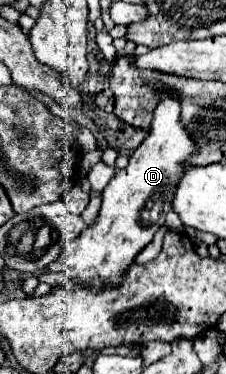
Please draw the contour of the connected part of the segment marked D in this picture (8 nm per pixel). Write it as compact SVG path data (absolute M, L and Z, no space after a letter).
M162 99L154 109L154 119L146 139L130 155L128 167L118 169L106 185L96 225L88 227L78 239L64 246L56 263L50 263L44 271L64 271L68 279L90 287L120 283L124 269L164 225L166 213L172 209L176 185L190 167L186 161L196 151L198 147L182 123L180 103L176 99Z

